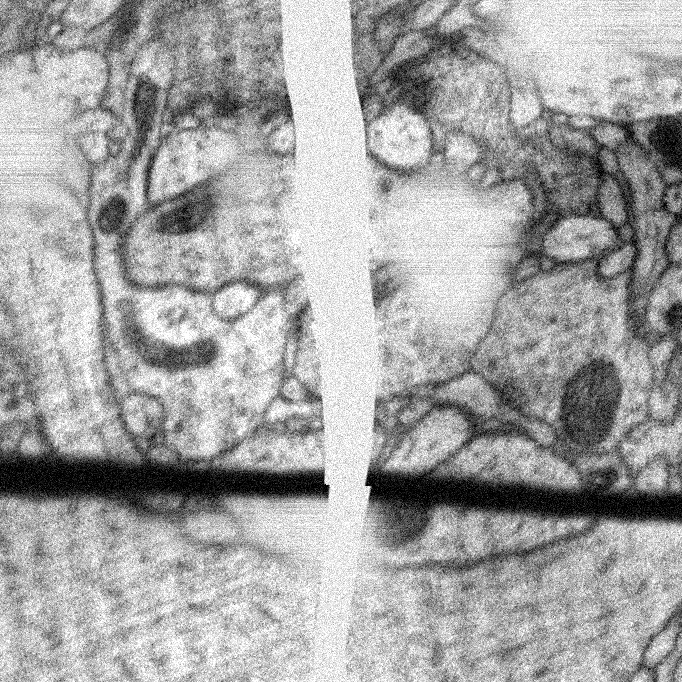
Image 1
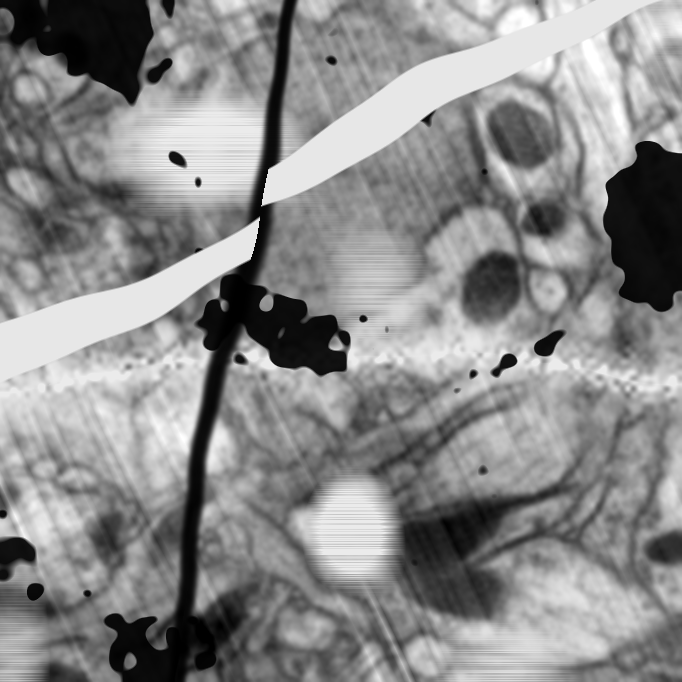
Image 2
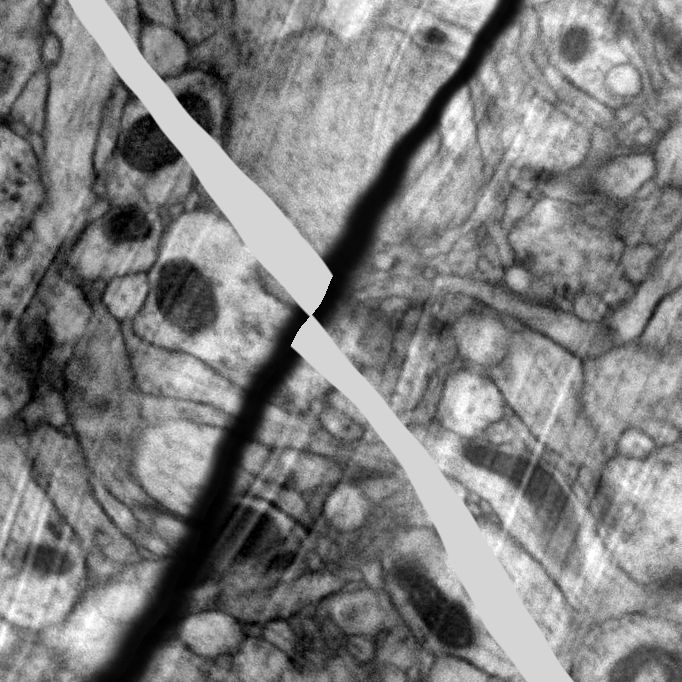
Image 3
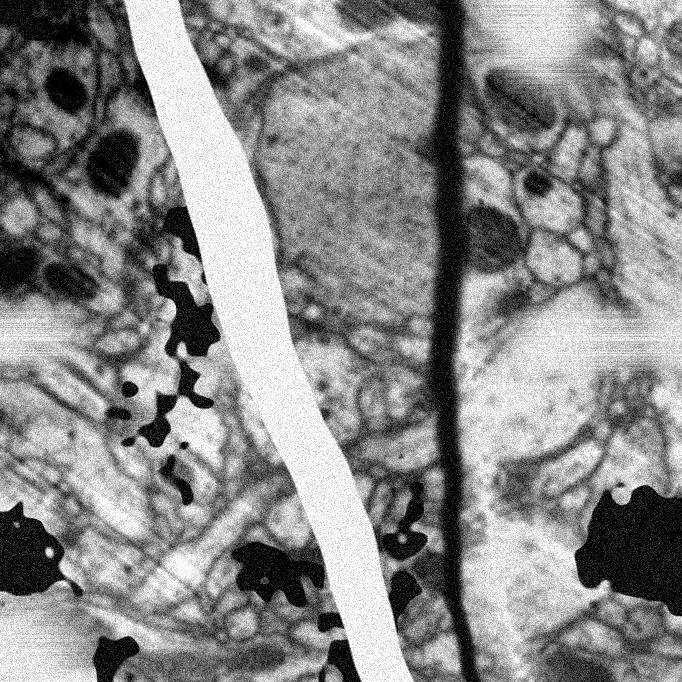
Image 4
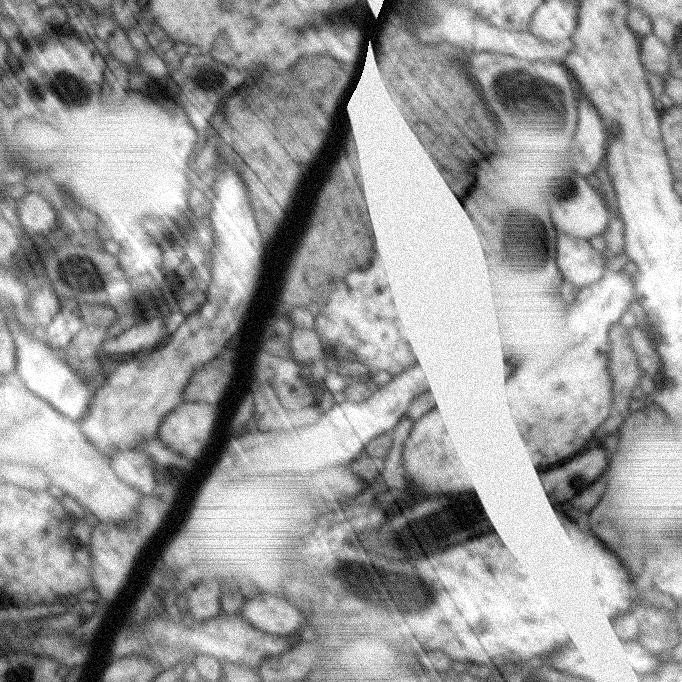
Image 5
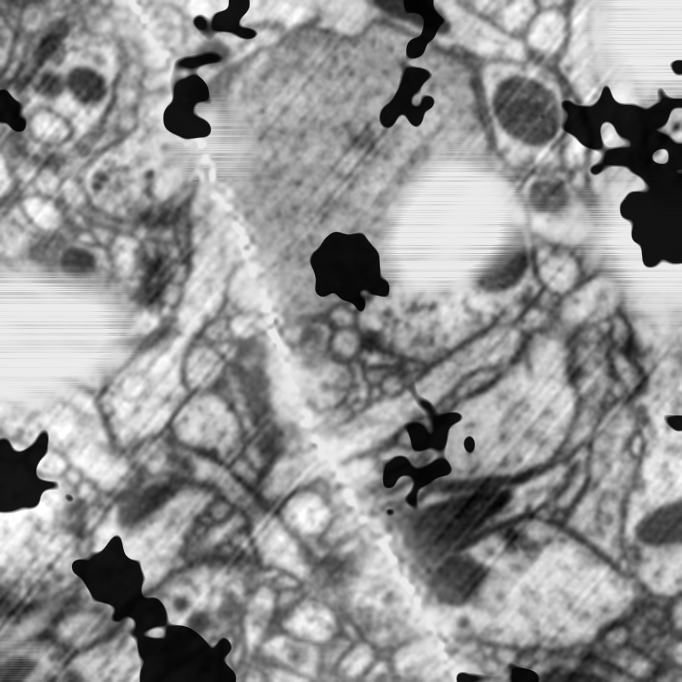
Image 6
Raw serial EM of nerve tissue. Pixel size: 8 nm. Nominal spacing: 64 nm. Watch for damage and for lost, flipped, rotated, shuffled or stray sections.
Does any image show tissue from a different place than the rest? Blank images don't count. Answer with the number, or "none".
1

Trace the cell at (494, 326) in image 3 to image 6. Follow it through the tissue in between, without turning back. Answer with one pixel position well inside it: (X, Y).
(207, 369)

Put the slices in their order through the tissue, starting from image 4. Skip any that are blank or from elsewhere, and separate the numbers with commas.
4, 5, 6, 2, 3

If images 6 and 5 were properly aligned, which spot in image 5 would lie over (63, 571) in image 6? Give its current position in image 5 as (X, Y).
(68, 579)

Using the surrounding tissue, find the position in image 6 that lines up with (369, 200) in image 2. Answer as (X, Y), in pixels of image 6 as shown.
(386, 171)

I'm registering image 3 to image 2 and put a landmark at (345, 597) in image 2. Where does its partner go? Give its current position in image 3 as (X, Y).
(307, 578)

